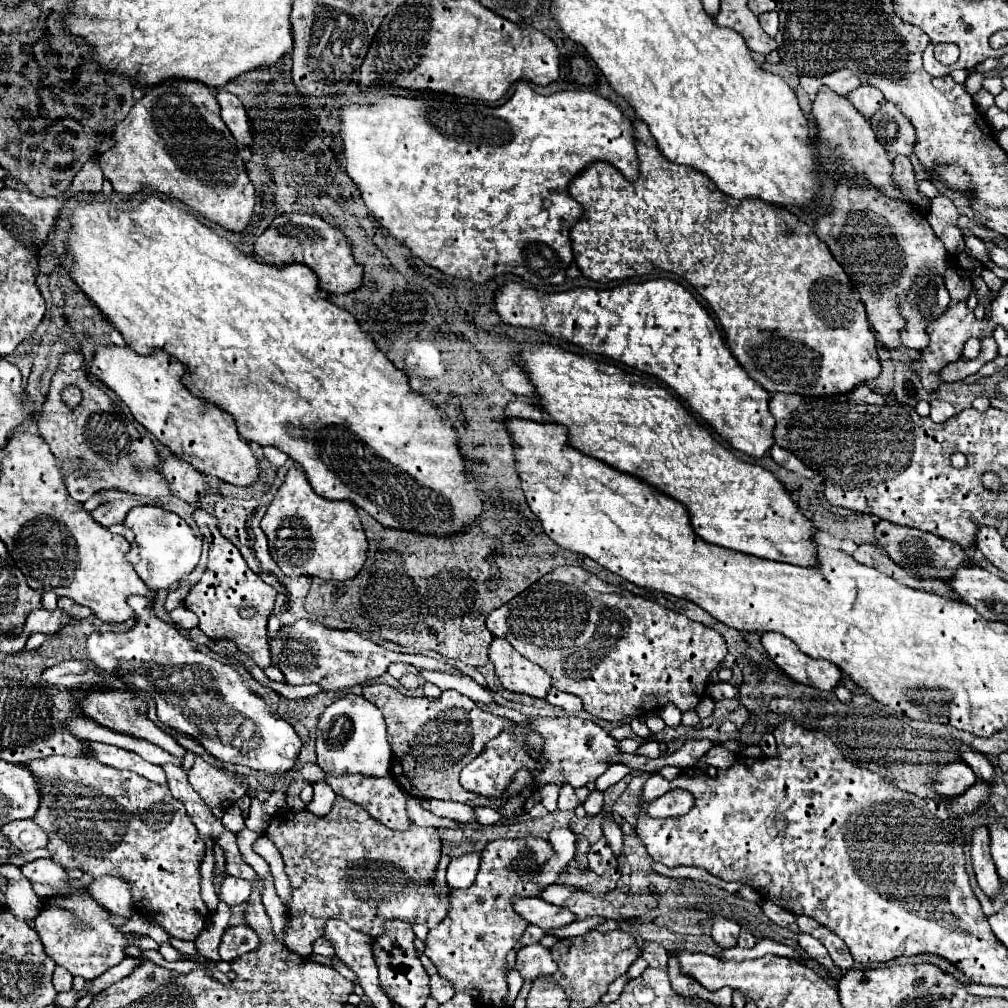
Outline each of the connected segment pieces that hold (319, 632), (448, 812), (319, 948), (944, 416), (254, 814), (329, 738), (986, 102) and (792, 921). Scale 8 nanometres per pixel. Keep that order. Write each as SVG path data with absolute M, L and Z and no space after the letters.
M296 620L292 626L282 626L276 636L270 640L270 656L272 664L278 666L284 674L286 684L298 686L298 684L318 684L324 692L336 692L336 690L346 690L356 684L364 684L372 678L382 676L392 662L408 662L414 664L416 668L428 668L428 670L442 670L442 672L454 672L460 674L456 668L450 664L420 656L420 654L398 654L392 650L386 650L380 644L374 644L368 638L362 638L354 630L336 630L336 628L326 628L320 622L312 620Z
M420 800L422 808L430 810L436 816L444 816L456 822L466 822L466 824L474 824L474 814L472 808L464 806L464 804L456 804L456 802L442 802L442 800Z
M318 938L318 940L314 942L314 954L326 956L326 958L336 958L336 956L334 956L334 946L330 946L330 942L326 942L324 938Z
M934 398L930 402L930 418L934 422L946 422L952 416L956 416L956 410L954 410L954 406L950 402L940 400L940 398Z
M260 790L256 792L256 796L252 796L252 804L250 804L250 816L246 818L246 828L254 830L254 832L264 832L270 820L270 814L264 812L264 802L268 800L270 792Z
M346 694L344 698L326 706L318 718L316 728L316 762L330 776L366 774L390 776L392 750L386 740L386 722L382 712L364 696Z
M980 90L978 94L974 94L972 100L974 100L974 104L978 106L978 112L980 112L980 114L984 114L984 112L994 104L994 96L992 96L990 92L986 92L986 90Z
M768 900L762 902L762 912L764 912L774 924L778 924L778 926L782 926L782 928L788 928L788 930L792 930L792 932L800 932L800 930L798 930L798 924L796 924L796 916L794 916L792 912L788 912L788 910L784 910L784 908L780 908L780 906L768 902Z

